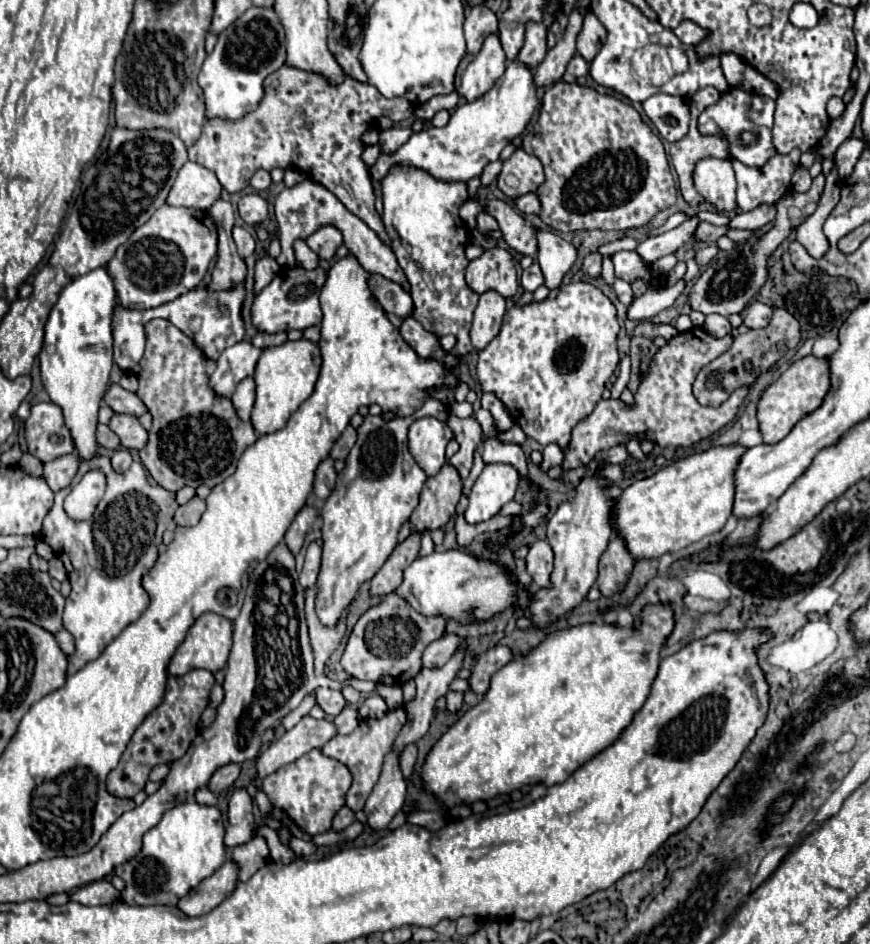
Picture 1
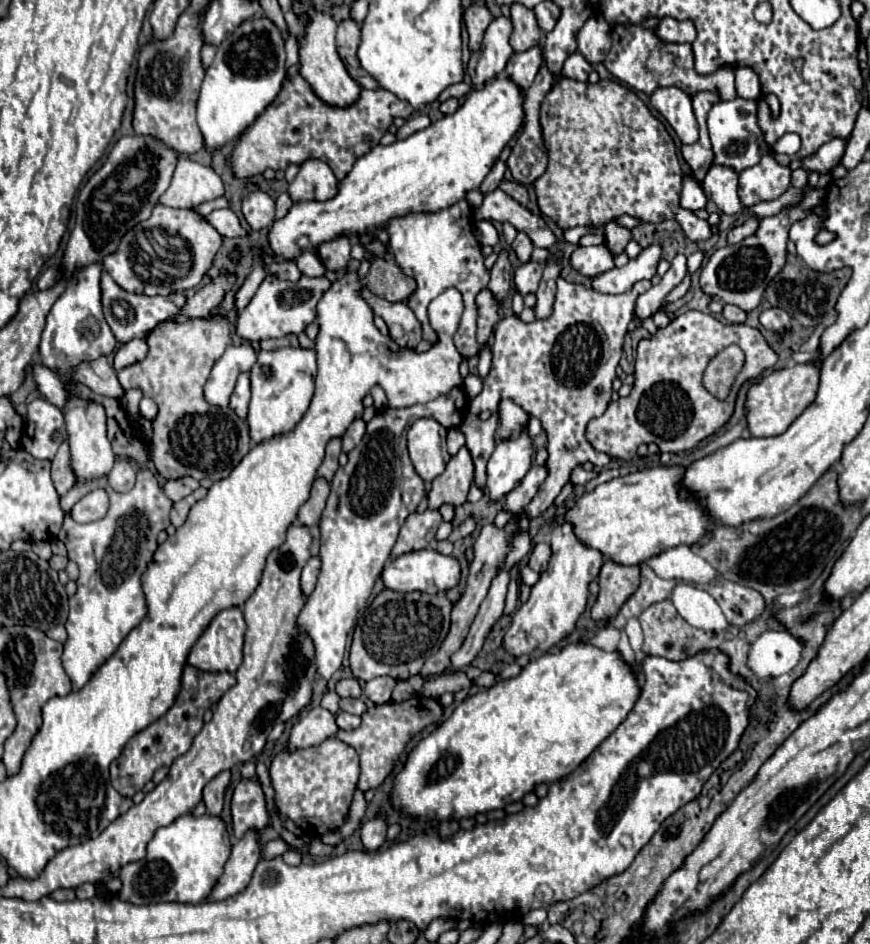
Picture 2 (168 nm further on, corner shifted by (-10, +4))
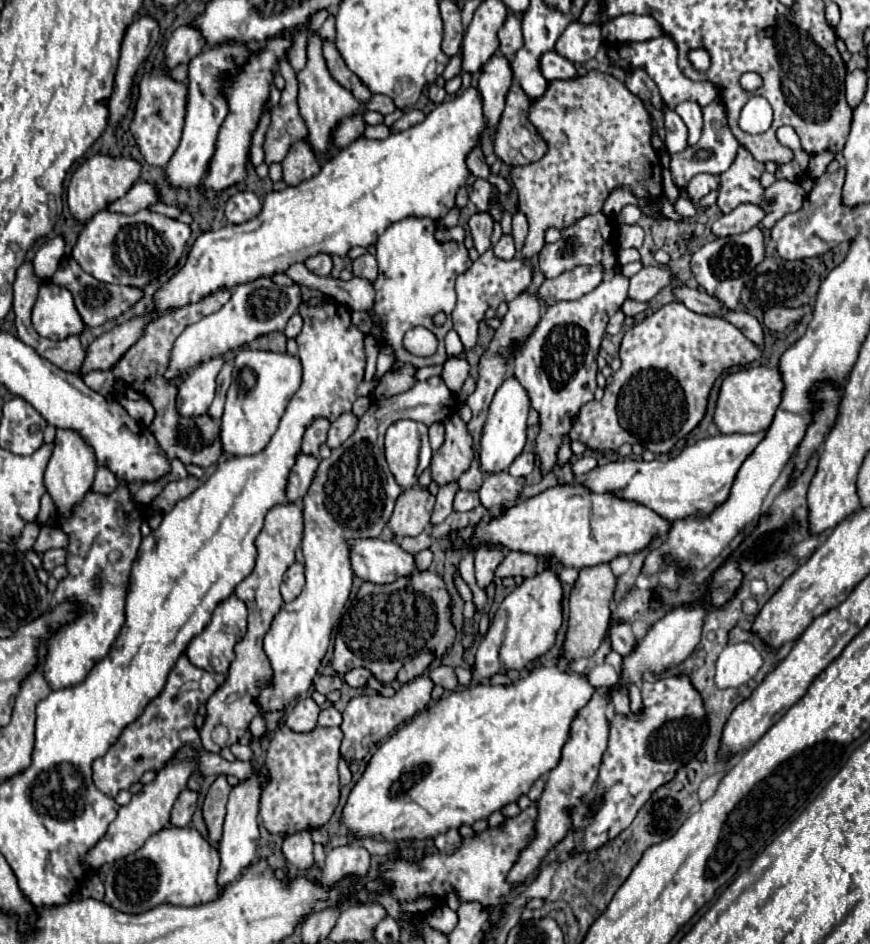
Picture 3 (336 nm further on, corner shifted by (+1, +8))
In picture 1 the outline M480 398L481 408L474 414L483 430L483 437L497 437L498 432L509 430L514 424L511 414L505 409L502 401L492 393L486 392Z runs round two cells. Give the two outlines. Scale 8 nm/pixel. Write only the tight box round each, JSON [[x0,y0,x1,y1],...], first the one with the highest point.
[[481,392,514,432],[474,408,499,439]]

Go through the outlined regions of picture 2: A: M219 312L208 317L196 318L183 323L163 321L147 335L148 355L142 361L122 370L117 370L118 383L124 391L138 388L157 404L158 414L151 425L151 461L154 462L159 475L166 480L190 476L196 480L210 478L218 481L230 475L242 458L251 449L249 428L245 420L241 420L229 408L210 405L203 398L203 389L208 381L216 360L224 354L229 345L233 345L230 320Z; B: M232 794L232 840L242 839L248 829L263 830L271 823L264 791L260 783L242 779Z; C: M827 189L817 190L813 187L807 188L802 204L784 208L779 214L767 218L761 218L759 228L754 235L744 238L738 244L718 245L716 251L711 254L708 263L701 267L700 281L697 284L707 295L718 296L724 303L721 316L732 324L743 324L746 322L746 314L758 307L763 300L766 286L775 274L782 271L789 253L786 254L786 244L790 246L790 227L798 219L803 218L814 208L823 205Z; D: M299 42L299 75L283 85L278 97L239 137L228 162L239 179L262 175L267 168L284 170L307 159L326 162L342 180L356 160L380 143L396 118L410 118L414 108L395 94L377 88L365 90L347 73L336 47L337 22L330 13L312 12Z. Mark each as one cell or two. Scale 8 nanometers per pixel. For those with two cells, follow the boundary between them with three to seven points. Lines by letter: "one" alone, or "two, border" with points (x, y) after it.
A: one
B: one
C: two, border (724, 303), (729, 302), (737, 305), (747, 312)
D: two, border (299, 75), (316, 95), (332, 106), (347, 107), (359, 98), (359, 93), (363, 89)

